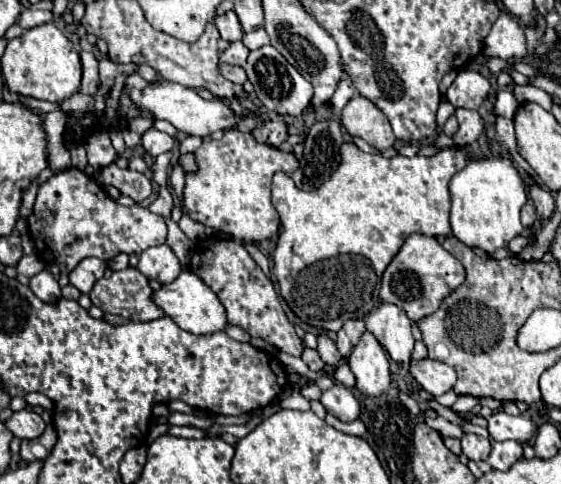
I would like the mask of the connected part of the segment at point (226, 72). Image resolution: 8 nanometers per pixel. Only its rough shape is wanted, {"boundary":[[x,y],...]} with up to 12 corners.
{"boundary":[[222,66],[222,76],[234,84],[246,82],[240,66]]}

